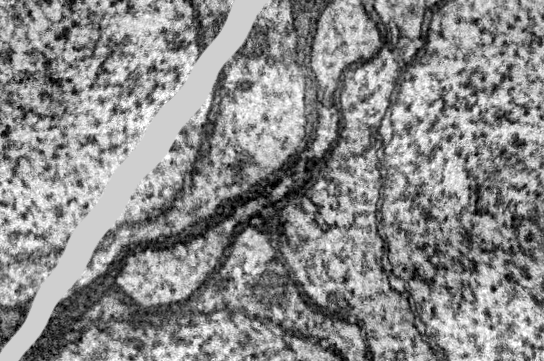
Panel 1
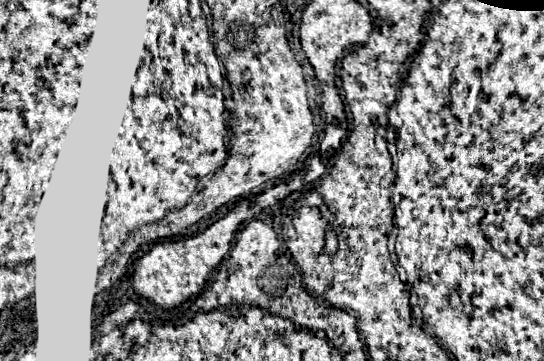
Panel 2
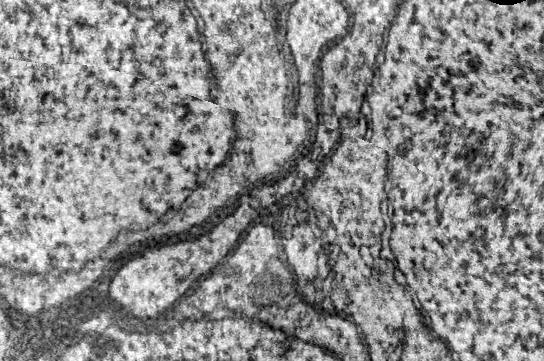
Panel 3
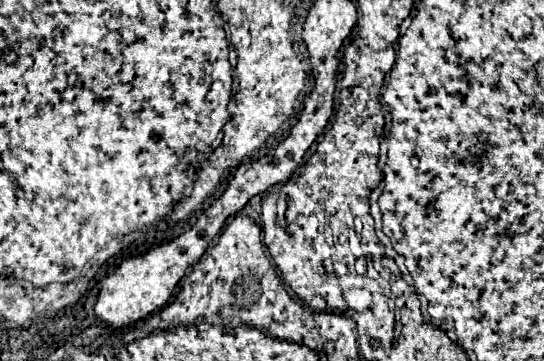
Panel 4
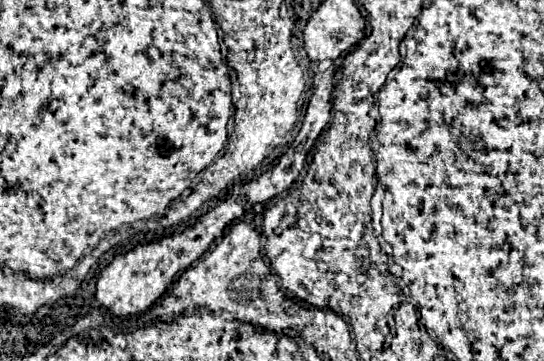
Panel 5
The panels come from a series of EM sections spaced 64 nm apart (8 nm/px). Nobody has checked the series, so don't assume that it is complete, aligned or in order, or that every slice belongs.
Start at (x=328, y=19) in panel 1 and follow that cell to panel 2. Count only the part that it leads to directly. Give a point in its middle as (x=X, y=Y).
(x=333, y=20)

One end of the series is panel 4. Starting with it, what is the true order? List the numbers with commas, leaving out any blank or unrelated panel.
4, 5, 3, 2, 1

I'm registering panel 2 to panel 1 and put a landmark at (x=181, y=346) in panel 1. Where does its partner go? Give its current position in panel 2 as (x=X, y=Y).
(x=204, y=338)

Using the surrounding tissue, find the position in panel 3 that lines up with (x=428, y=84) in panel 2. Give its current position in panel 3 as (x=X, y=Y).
(x=395, y=79)

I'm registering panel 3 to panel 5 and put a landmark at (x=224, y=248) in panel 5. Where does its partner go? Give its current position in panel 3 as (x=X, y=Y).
(x=241, y=251)

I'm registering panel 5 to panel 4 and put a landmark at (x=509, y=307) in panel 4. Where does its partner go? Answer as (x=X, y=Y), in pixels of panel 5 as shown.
(x=506, y=316)

